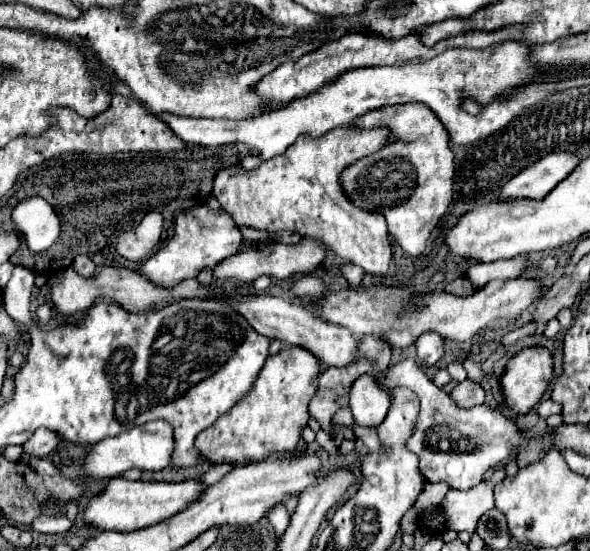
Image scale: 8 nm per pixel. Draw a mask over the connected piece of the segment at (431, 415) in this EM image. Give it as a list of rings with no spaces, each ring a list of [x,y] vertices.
[[[410,358],[394,364],[388,372],[376,374],[376,378],[388,392],[396,386],[408,386],[420,396],[420,422],[408,440],[408,448],[420,458],[420,472],[428,482],[448,482],[454,490],[468,490],[484,480],[486,470],[504,464],[512,456],[518,456],[518,466],[526,466],[546,454],[538,440],[524,438],[516,424],[504,418],[500,410],[492,410],[484,404],[470,410],[458,408]]]

